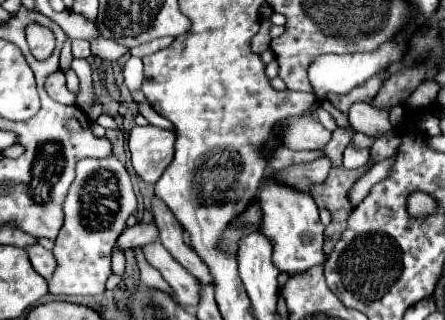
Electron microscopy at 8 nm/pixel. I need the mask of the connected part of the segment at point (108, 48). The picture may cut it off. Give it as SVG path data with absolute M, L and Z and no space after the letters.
M104 37L92 39L90 47L92 47L92 55L96 55L100 59L106 59L106 61L118 61L120 57L124 57L126 53L130 53L130 49L126 49L122 45L116 45L114 41L108 41Z

